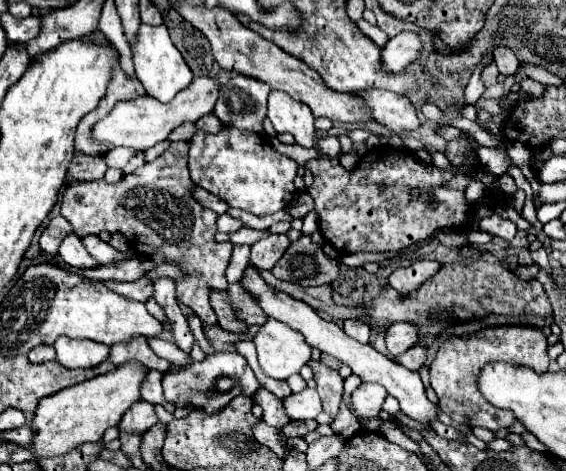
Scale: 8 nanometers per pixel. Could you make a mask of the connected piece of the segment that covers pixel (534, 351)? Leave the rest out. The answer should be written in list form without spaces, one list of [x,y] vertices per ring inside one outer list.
[[[498,327],[488,329],[470,337],[456,337],[448,343],[444,343],[430,365],[430,385],[438,395],[438,407],[452,417],[454,423],[468,427],[484,427],[490,431],[498,431],[502,427],[512,427],[516,421],[516,415],[508,409],[496,409],[492,403],[484,401],[484,397],[478,391],[478,375],[480,369],[486,363],[492,361],[504,361],[514,363],[522,367],[534,369],[538,375],[548,371],[548,353],[546,353],[546,337],[536,327]]]

